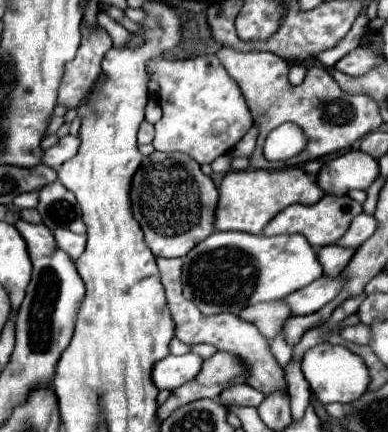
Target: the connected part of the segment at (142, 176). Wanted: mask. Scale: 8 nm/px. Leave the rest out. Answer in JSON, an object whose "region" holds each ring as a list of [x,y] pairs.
{"region":[[[153,152],[147,156],[133,176],[129,196],[133,216],[145,232],[145,242],[155,256],[185,256],[197,242],[215,232],[213,212],[217,204],[217,188],[187,154]]]}

